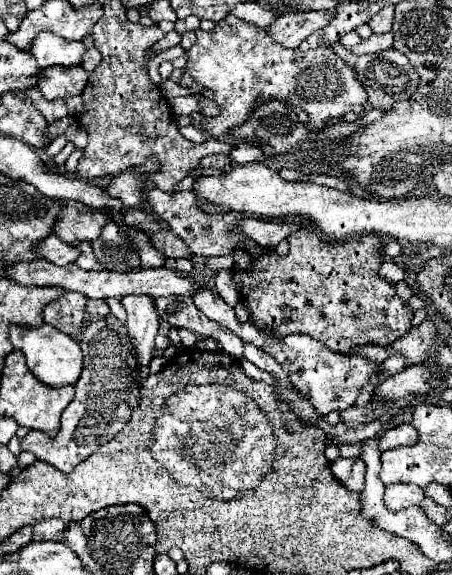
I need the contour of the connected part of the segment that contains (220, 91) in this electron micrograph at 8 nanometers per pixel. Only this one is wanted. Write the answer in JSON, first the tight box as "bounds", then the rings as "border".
{"bounds":[187,17,367,139],"border":[[[227,17],[215,31],[195,31],[197,41],[187,51],[187,73],[205,89],[213,91],[219,115],[203,119],[201,131],[213,139],[227,137],[235,127],[247,121],[249,109],[259,101],[283,101],[309,115],[305,127],[321,131],[337,117],[343,117],[351,107],[367,103],[367,91],[357,81],[355,69],[349,67],[331,47],[317,47],[301,53],[287,49],[269,39],[269,33],[245,23],[237,17]]]}

